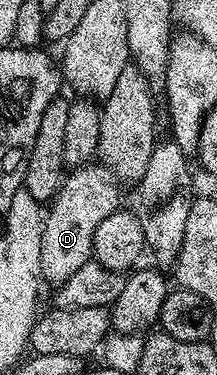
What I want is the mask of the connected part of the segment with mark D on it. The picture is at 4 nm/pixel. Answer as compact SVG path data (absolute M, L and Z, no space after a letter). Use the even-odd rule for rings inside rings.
M101 165L75 167L62 180L62 188L54 195L44 215L40 237L40 269L47 284L68 281L80 265L91 262L94 253L96 225L113 211L119 210L119 184Z

